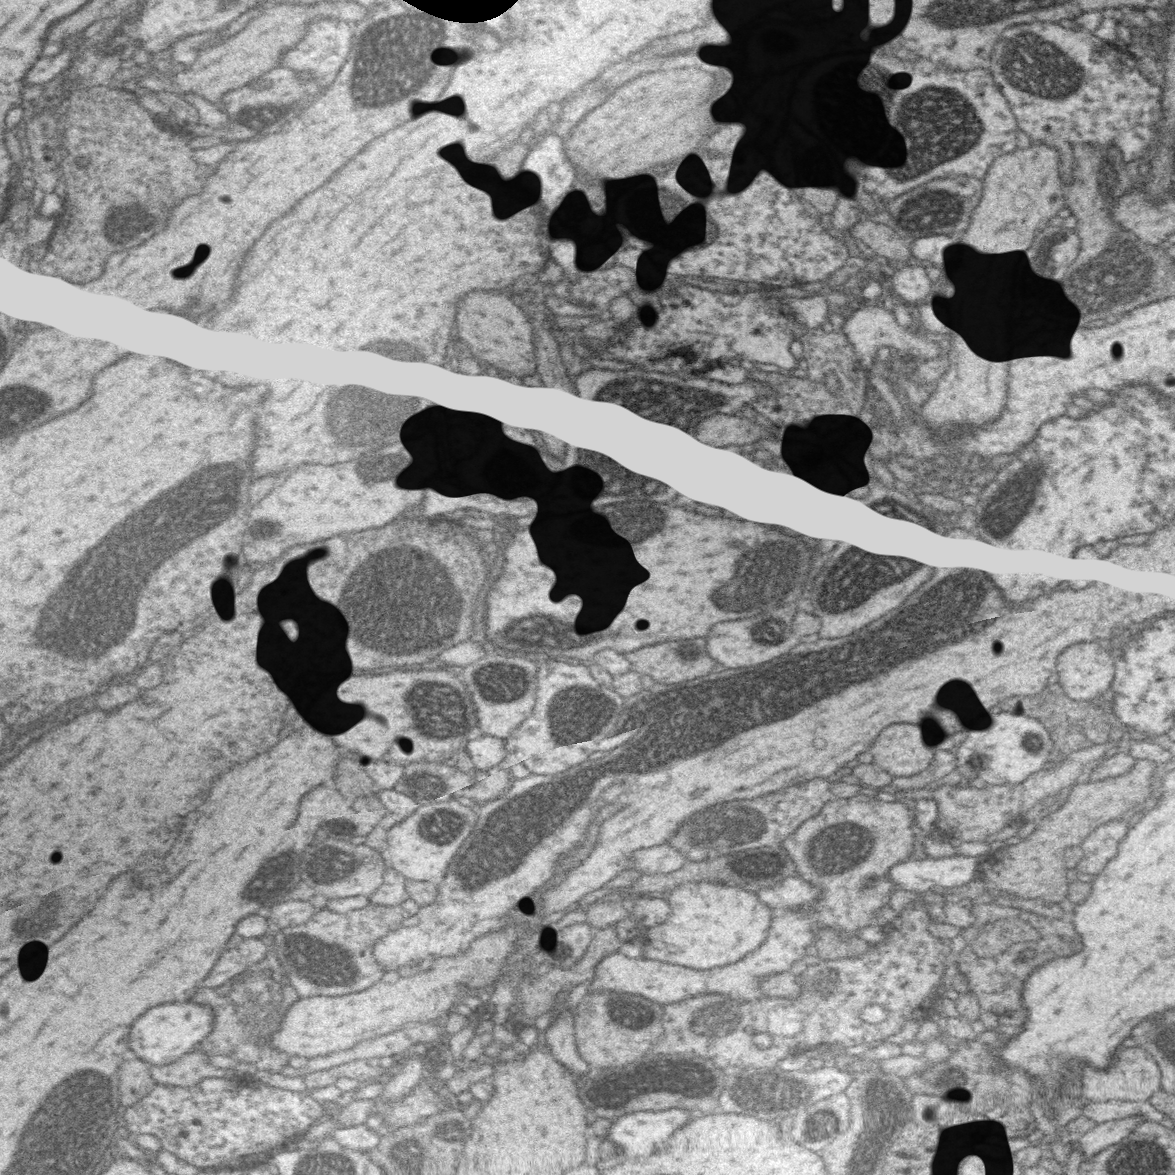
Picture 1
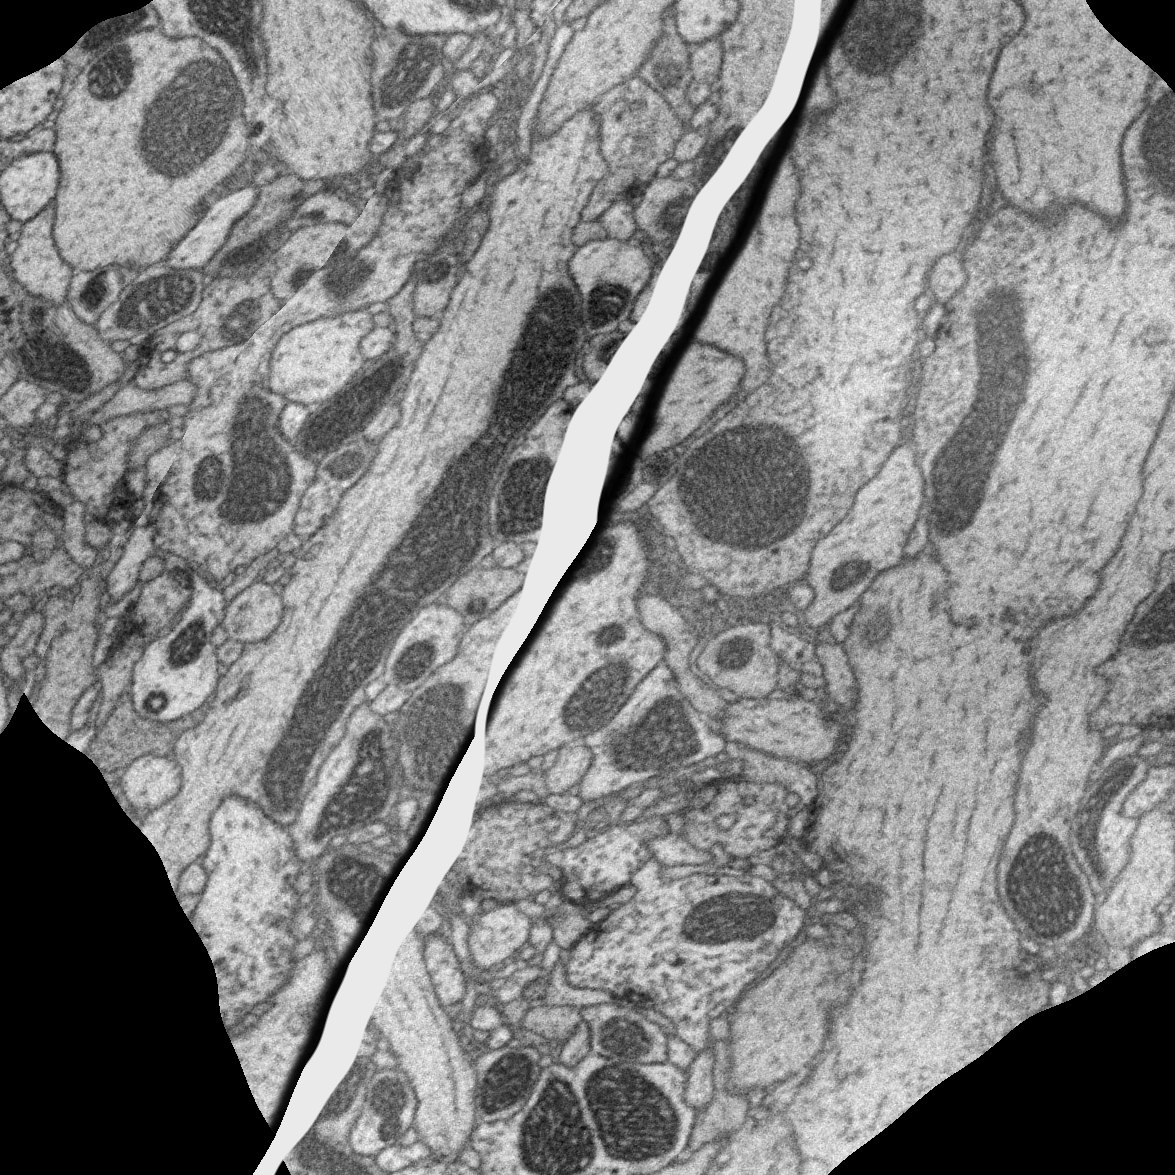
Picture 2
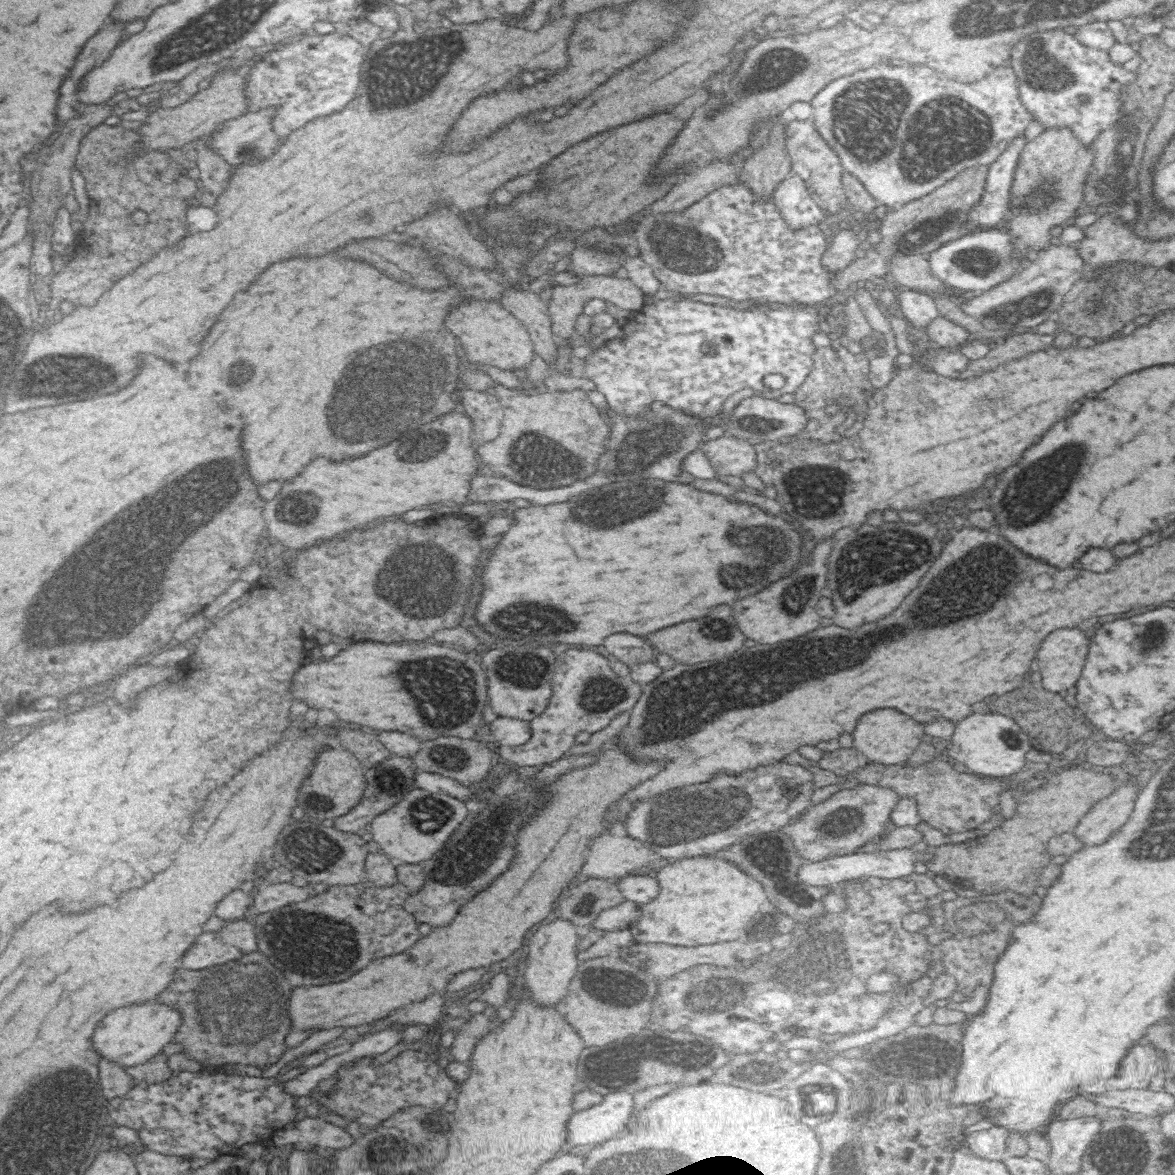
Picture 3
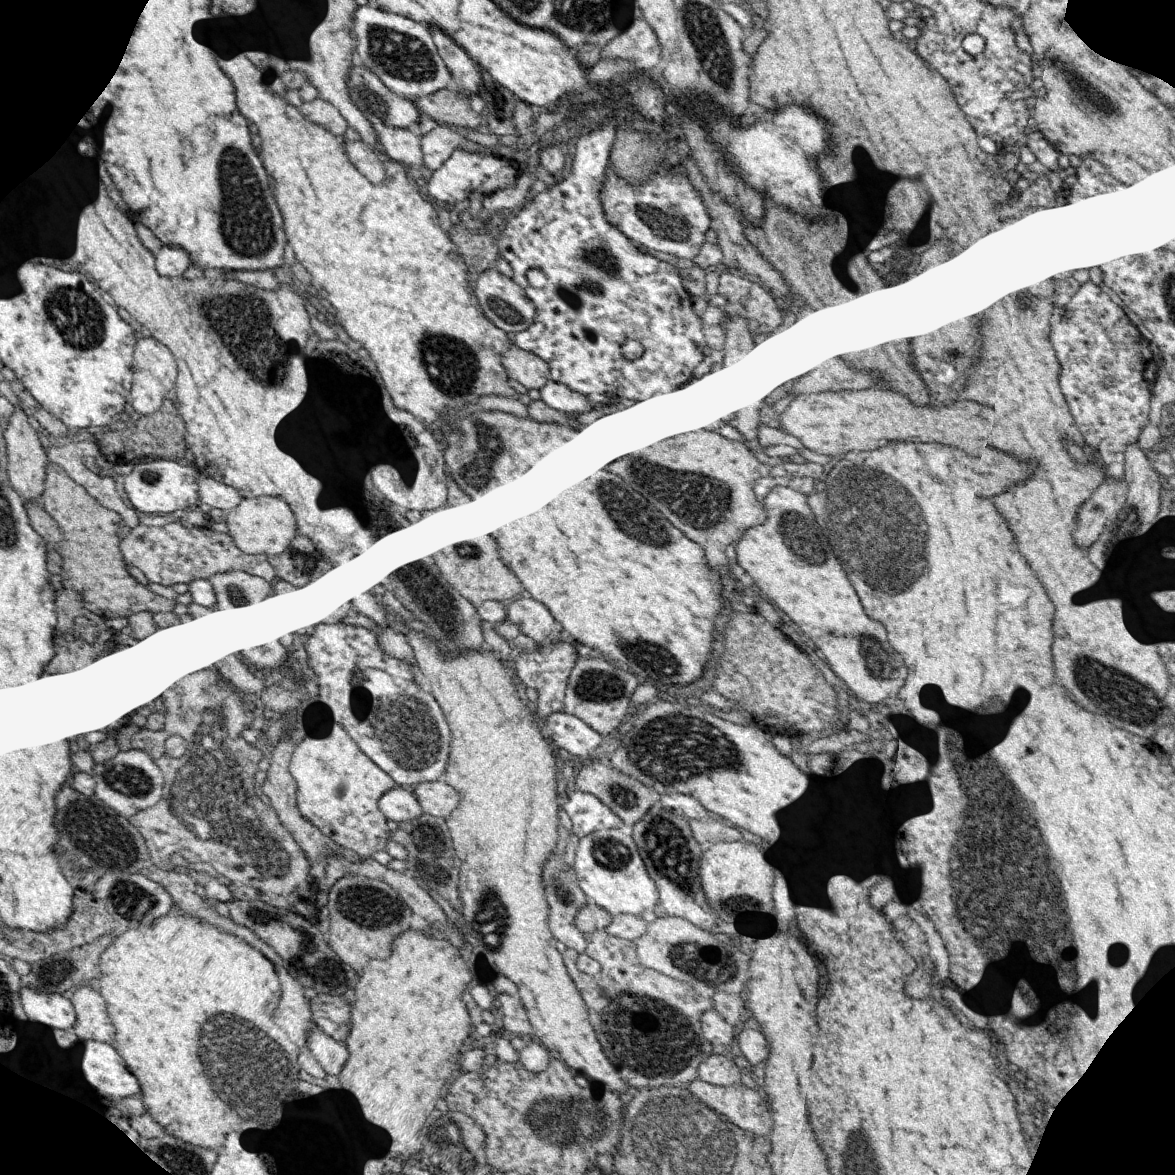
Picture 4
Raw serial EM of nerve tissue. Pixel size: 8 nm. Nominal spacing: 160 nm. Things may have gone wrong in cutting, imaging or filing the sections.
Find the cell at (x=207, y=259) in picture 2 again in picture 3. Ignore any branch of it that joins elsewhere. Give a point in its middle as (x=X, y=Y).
(x=591, y=1127)

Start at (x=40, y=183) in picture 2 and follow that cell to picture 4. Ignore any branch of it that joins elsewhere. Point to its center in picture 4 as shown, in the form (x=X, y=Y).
(x=97, y=1062)

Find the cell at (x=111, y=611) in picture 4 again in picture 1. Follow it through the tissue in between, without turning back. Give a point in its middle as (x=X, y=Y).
(x=1034, y=868)

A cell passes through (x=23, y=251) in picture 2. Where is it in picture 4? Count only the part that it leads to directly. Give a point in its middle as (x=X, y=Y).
(x=92, y=1023)

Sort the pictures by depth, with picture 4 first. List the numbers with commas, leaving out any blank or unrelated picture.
4, 3, 1, 2

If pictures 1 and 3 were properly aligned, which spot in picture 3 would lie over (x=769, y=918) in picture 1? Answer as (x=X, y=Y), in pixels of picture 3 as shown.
(x=757, y=902)

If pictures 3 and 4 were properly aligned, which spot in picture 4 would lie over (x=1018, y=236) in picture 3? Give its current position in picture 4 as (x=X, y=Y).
(x=395, y=18)

